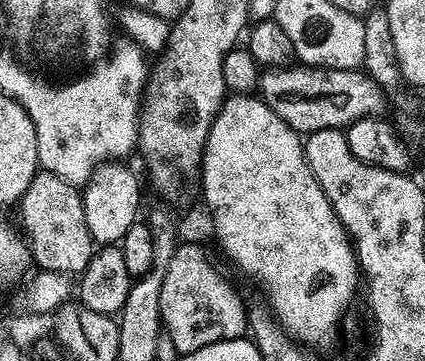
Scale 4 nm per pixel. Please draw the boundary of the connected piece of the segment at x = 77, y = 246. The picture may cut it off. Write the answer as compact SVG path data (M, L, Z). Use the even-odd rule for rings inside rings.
M39 170L28 190L24 190L16 211L28 256L30 252L41 271L59 272L71 278L83 272L94 256L96 245L92 234L88 234L88 222L84 222L82 192L75 185L64 182L64 178L56 174Z

